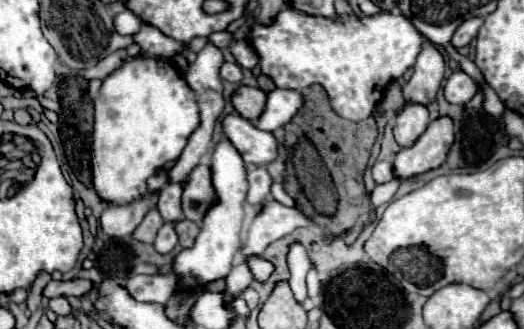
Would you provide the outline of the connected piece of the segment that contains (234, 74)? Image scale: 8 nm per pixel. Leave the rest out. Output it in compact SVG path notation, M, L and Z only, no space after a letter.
M225 62L225 64L221 66L221 78L229 80L229 82L239 82L241 76L243 76L243 74L241 74L241 66L235 64L235 62Z

